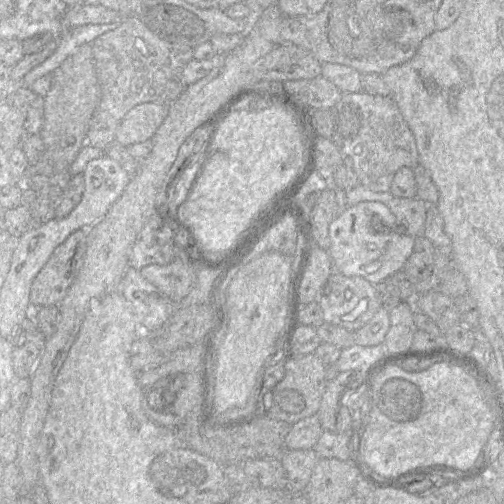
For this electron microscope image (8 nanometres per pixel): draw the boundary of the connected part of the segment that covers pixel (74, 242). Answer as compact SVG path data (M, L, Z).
M80 229L70 234L37 274L30 290L35 307L59 305L65 298L82 265L86 233L87 229Z

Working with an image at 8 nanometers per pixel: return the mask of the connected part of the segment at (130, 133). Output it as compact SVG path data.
M146 102L138 104L123 117L115 140L128 147L151 139L169 113L169 105Z

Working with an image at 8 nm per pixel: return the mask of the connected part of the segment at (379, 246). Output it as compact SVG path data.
M364 201L347 207L329 225L330 248L333 263L344 276L360 276L373 285L403 270L411 256L415 238L396 232L397 219L388 205Z

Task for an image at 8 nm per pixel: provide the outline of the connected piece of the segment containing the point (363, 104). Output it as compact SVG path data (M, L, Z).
M364 92L343 93L341 100L330 109L334 119L332 141L340 150L342 157L347 155L353 160L353 170L360 184L373 192L389 192L397 171L402 167L414 168L419 164L419 153L415 137L405 122L394 99Z

